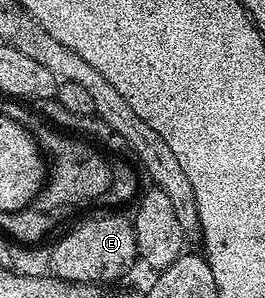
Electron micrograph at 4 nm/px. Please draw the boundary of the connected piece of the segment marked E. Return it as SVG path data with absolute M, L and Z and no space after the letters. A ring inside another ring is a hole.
M105 212L98 218L89 218L69 230L53 246L49 254L49 266L54 275L68 282L117 282L138 261L135 244L135 228L121 212Z

